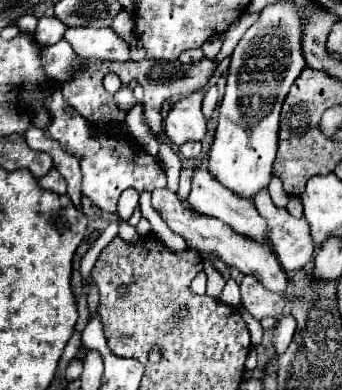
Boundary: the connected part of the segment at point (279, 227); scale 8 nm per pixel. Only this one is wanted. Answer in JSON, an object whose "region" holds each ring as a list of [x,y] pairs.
{"region":[[[260,191],[254,203],[268,223],[268,239],[282,269],[292,273],[306,267],[314,257],[314,243],[306,219],[296,219],[284,207],[276,207],[268,191]]]}

